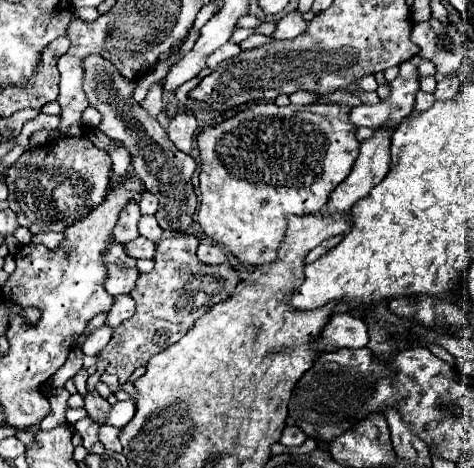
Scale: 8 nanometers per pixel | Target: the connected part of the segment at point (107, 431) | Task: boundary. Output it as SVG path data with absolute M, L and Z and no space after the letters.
M104 424L100 436L102 436L102 444L104 444L106 450L116 452L117 449L122 448L122 444L120 444L120 428Z

